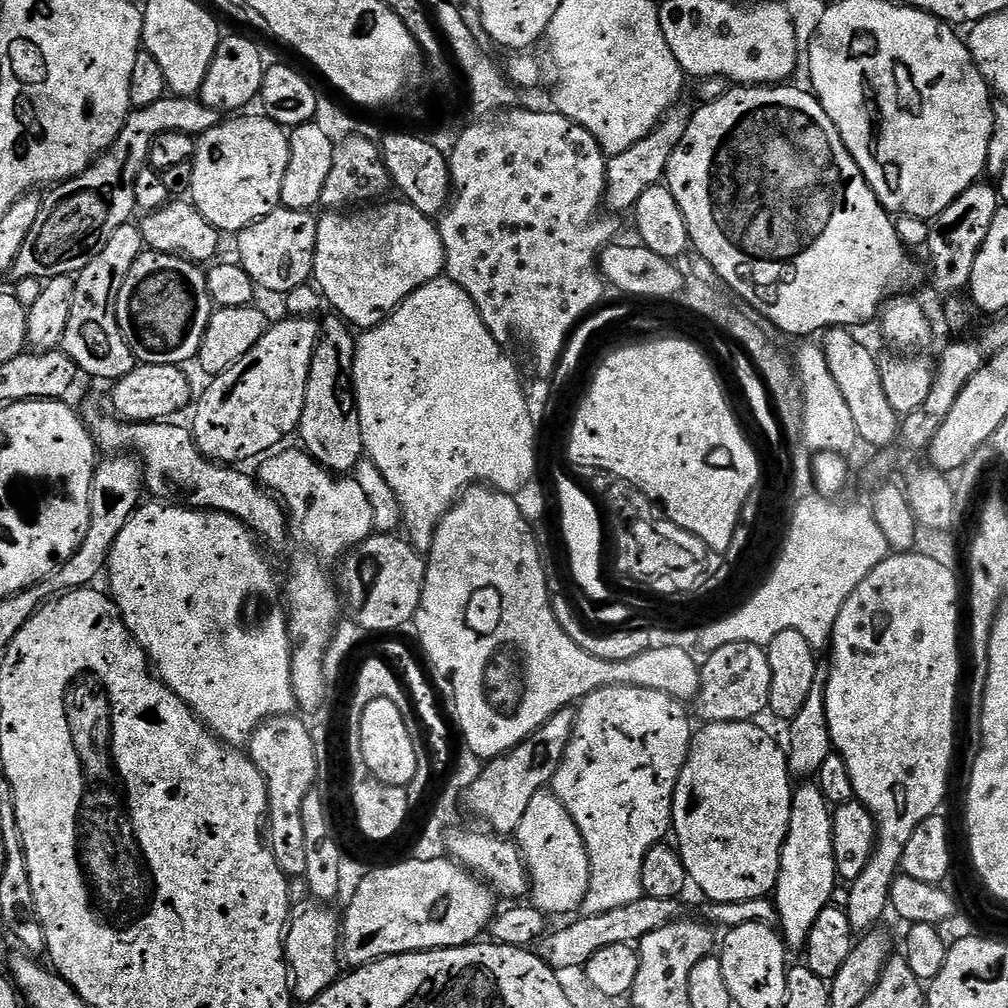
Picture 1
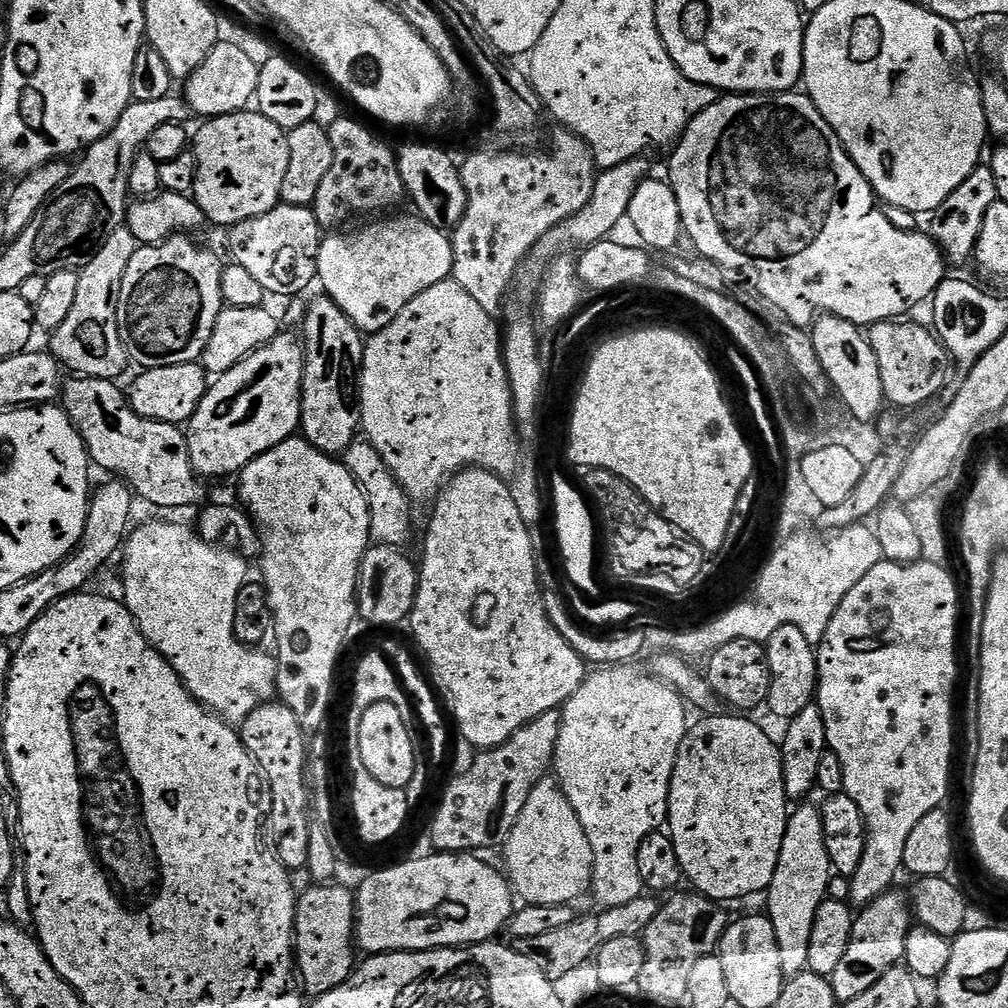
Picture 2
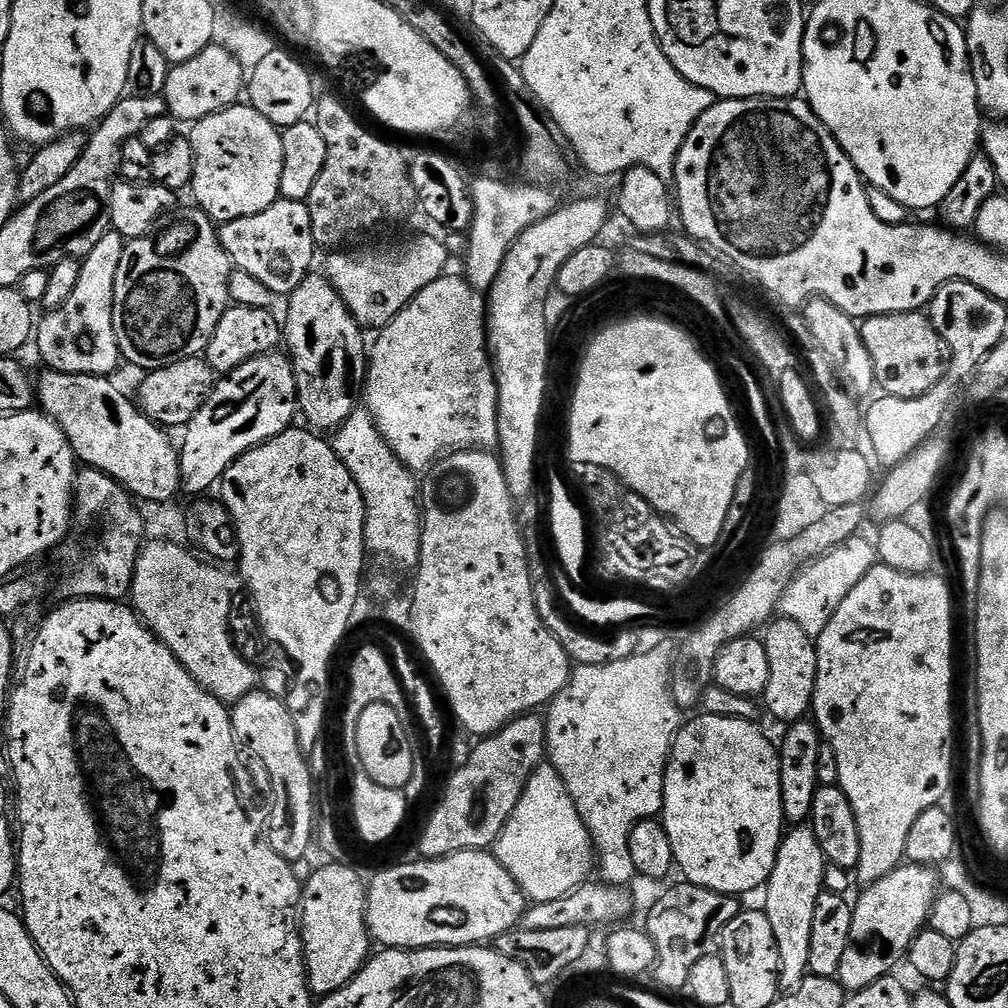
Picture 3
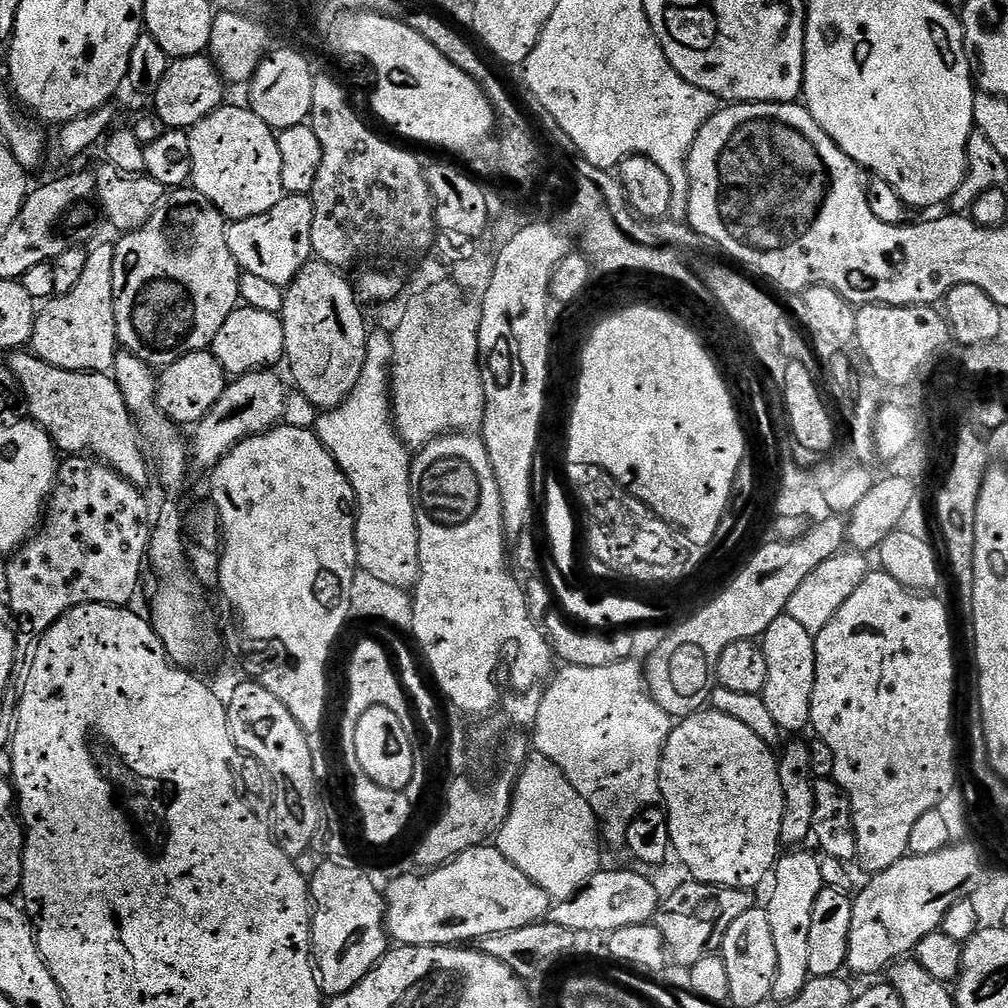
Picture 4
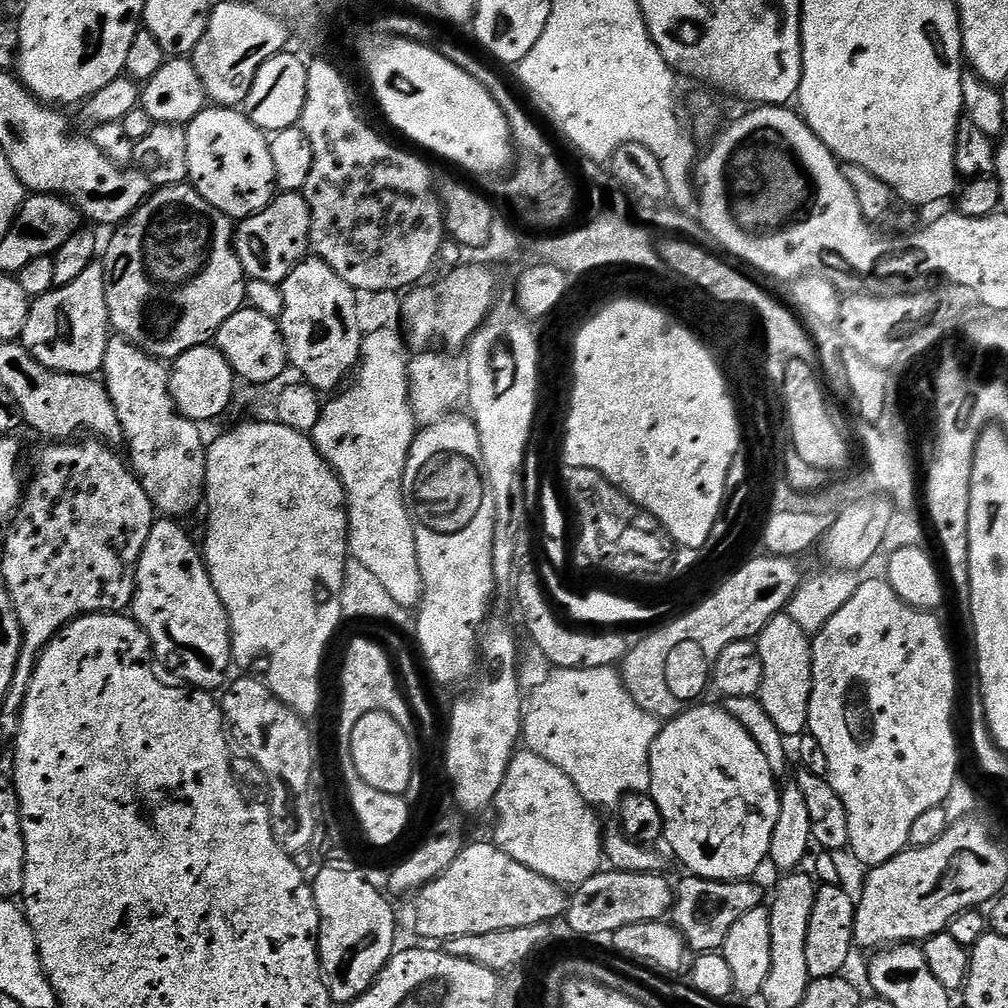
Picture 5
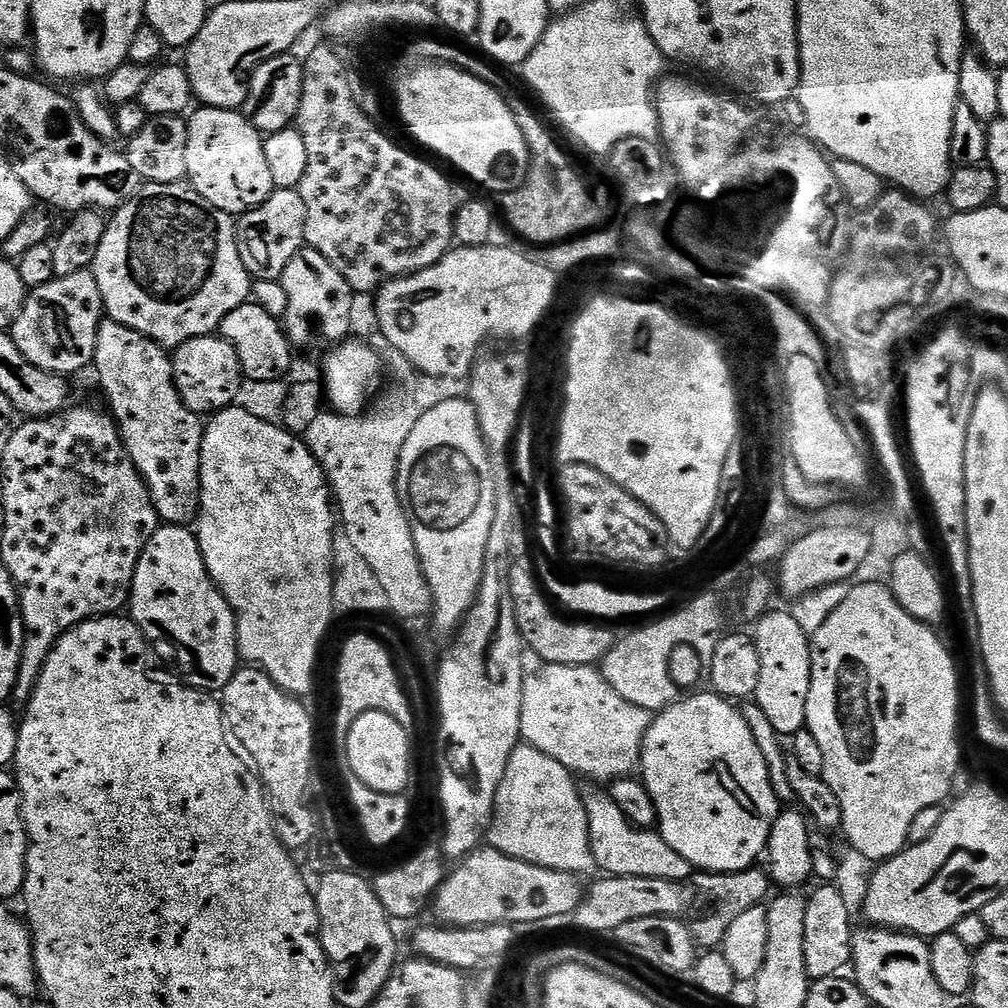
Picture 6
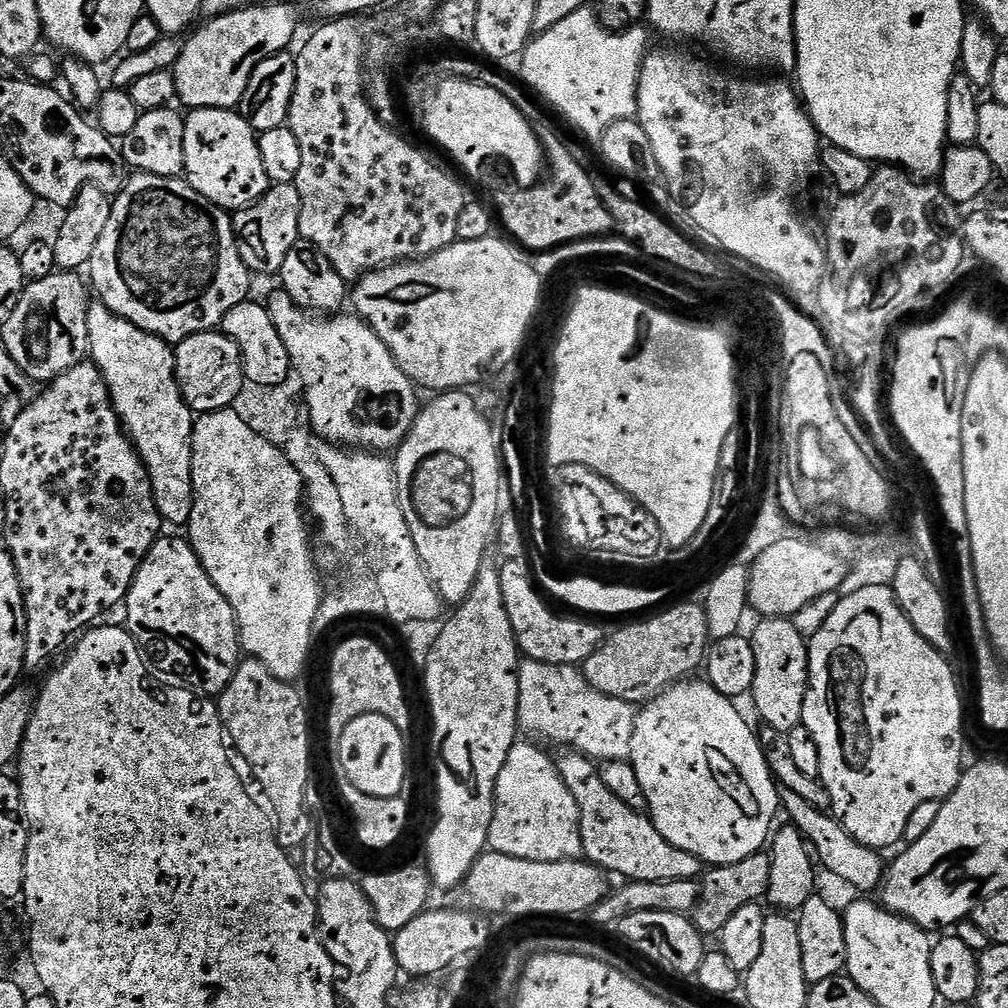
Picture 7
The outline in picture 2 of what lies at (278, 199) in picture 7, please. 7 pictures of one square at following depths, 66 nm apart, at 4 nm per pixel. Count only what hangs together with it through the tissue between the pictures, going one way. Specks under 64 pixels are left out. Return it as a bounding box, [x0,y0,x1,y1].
[227,202,322,296]

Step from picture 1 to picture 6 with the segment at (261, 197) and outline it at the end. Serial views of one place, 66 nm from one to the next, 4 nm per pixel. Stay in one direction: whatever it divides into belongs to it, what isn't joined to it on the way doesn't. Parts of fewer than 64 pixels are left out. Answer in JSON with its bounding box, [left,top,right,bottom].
[186,106,274,218]

